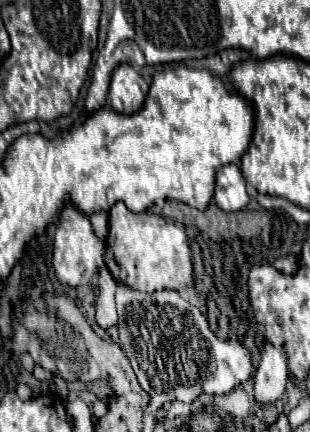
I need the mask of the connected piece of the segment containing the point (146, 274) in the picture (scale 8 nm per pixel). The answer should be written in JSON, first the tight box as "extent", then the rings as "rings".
{"extent":[105,202,195,294],"rings":[[[117,202],[109,210],[109,236],[105,244],[105,264],[109,272],[117,282],[129,286],[131,290],[153,294],[165,288],[183,290],[195,286],[187,234],[163,216],[149,212],[135,214],[129,212],[123,202]]]}

